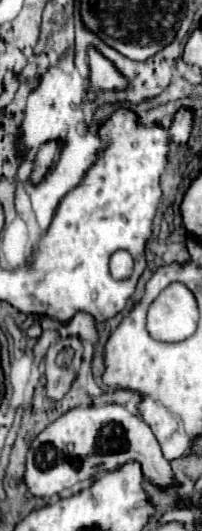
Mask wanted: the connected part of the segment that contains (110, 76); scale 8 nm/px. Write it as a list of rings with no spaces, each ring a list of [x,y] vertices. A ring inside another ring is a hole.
[[[90,49],[88,57],[90,57],[90,91],[88,91],[88,99],[94,99],[96,93],[102,91],[102,89],[124,89],[126,87],[128,81],[98,51]]]

